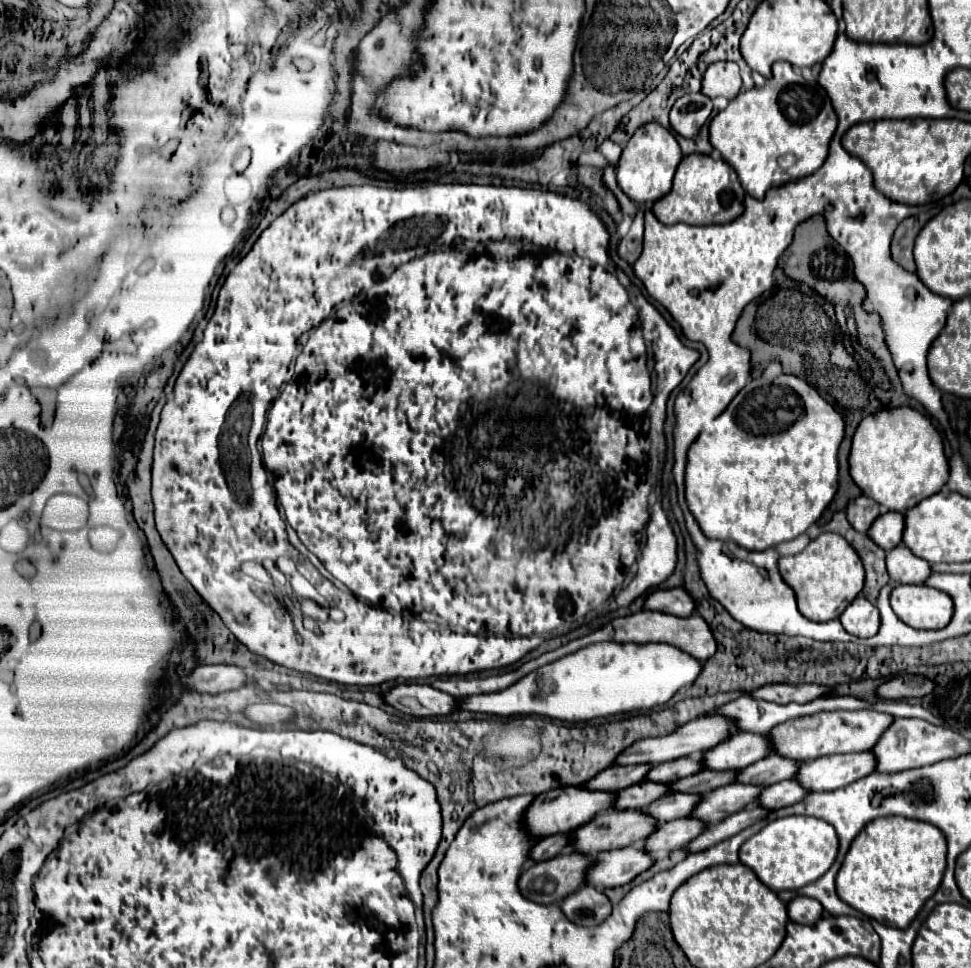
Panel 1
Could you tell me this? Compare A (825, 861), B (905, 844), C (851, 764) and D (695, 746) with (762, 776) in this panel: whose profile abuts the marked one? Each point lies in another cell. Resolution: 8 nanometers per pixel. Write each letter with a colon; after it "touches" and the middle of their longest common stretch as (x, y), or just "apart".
A: apart
B: apart
C: touches (797, 770)
D: apart

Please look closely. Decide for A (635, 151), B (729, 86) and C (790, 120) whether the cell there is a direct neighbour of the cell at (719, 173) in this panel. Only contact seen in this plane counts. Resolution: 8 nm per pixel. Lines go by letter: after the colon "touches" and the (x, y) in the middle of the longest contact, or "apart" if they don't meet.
A: touches (671, 183)
B: apart
C: touches (735, 174)

